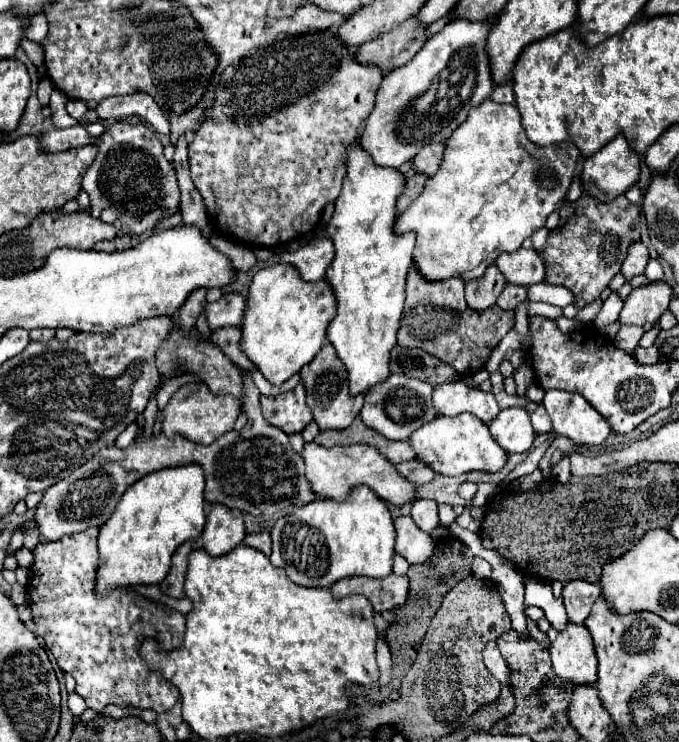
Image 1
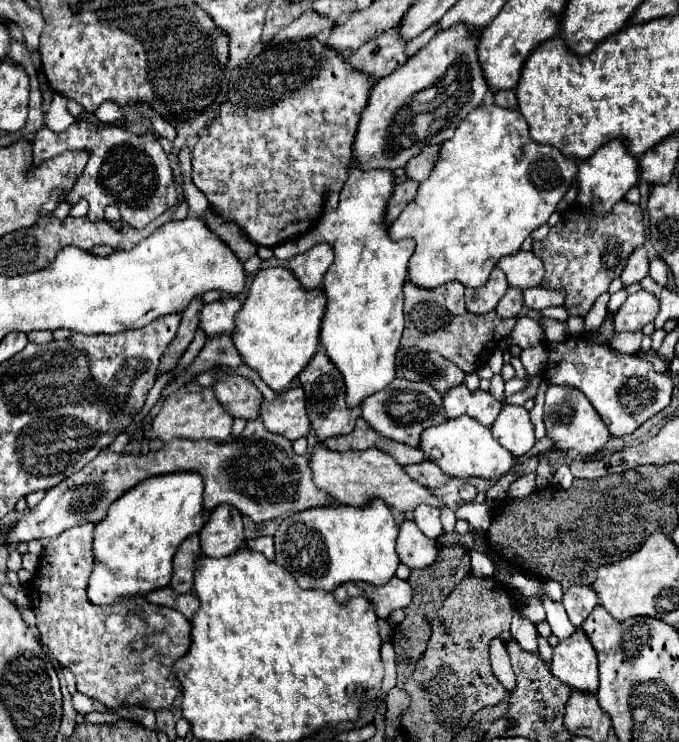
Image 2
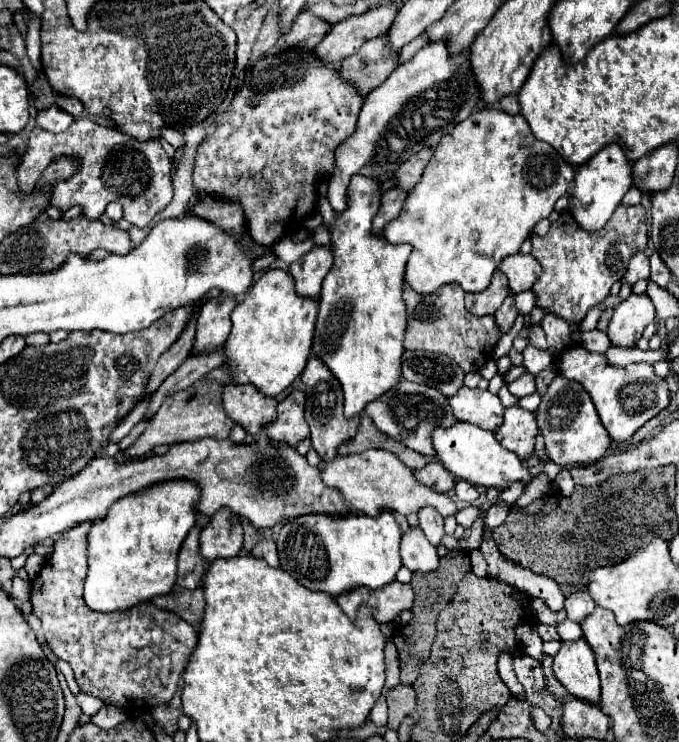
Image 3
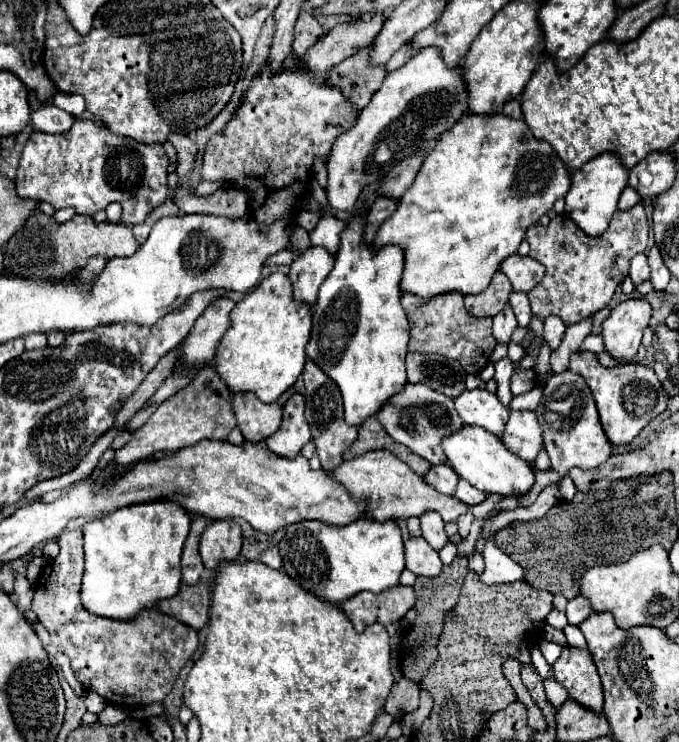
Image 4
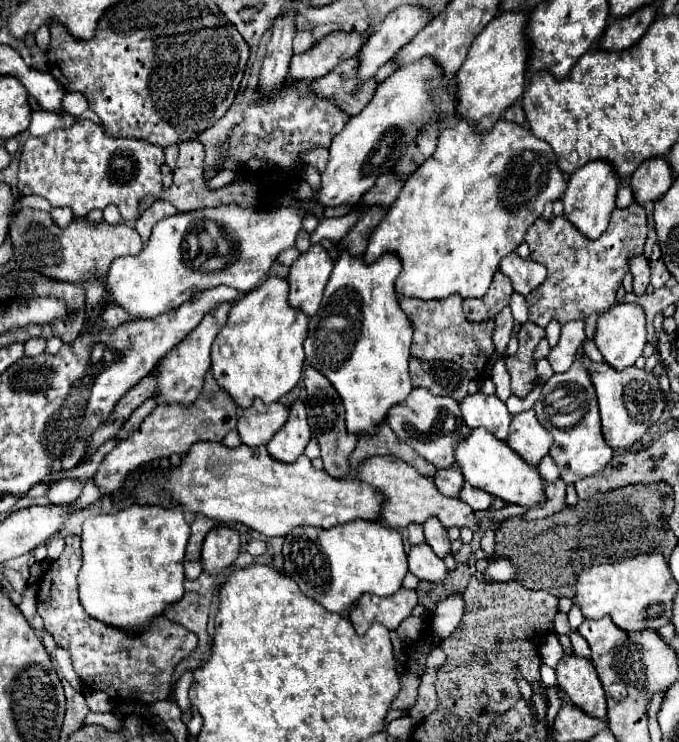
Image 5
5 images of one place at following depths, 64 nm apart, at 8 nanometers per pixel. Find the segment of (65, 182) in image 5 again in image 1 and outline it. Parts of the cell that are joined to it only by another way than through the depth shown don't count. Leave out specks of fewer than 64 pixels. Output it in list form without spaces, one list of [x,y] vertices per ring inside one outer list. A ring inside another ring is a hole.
[[[116,122],[106,126],[102,136],[92,138],[84,126],[78,124],[72,128],[54,128],[42,136],[42,150],[50,152],[86,144],[98,146],[98,156],[82,178],[82,190],[90,196],[90,214],[94,218],[96,212],[112,208],[122,226],[126,226],[132,234],[142,234],[146,228],[152,228],[178,212],[180,190],[176,184],[176,172],[162,154],[162,144],[150,126]]]

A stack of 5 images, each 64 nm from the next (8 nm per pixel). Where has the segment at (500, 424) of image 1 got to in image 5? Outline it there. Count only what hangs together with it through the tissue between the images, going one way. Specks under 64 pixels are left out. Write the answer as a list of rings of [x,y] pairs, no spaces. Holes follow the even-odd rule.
[[[534,410],[516,414],[510,422],[510,432],[506,444],[522,456],[530,466],[538,466],[540,458],[548,454],[552,444],[552,436],[548,430],[536,420]]]

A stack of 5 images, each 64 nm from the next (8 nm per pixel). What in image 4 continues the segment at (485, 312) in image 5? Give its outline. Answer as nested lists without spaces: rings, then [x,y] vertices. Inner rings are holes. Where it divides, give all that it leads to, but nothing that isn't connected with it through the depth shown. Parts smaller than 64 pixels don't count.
[[[498,270],[490,286],[482,294],[466,296],[466,310],[476,318],[486,318],[486,316],[492,318],[504,308],[510,292],[512,292],[512,286],[508,276],[504,276],[504,272]]]

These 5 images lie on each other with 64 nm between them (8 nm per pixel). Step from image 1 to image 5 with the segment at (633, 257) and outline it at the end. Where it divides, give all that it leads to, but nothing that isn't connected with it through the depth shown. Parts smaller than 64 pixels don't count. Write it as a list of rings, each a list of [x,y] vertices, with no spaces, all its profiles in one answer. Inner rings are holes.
[[[644,256],[632,258],[630,272],[634,276],[634,292],[642,294],[646,290],[646,286],[650,284],[650,266],[648,266],[648,260]]]

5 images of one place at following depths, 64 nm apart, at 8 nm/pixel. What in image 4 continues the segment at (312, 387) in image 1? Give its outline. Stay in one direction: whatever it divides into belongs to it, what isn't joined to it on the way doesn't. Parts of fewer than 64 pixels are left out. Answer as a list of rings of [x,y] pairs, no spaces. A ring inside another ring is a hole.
[[[312,360],[306,362],[302,372],[304,384],[306,384],[306,422],[312,430],[312,440],[316,442],[316,454],[320,456],[322,468],[332,470],[342,462],[342,452],[350,448],[350,444],[356,440],[358,426],[348,426],[344,422],[344,410],[342,410],[342,398],[340,390],[336,390],[336,382],[328,378],[320,366],[316,366]]]

